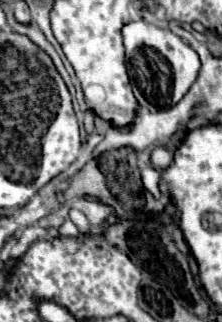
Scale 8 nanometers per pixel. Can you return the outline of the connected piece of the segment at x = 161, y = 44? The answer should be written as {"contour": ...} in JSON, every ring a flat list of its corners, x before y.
{"contour":[[147,20,127,22,123,26,123,40,127,72,139,106,151,112,175,106,197,78,201,66,197,52,191,46,187,46,181,38,177,38,169,28,159,28]]}

